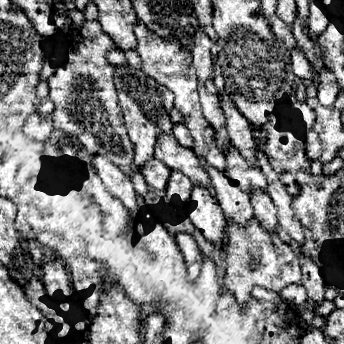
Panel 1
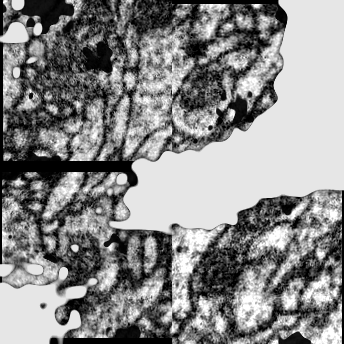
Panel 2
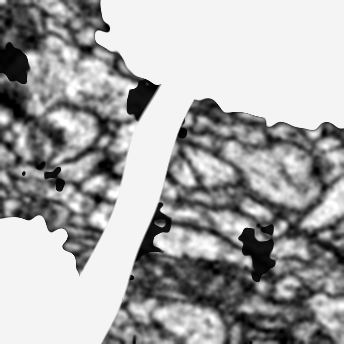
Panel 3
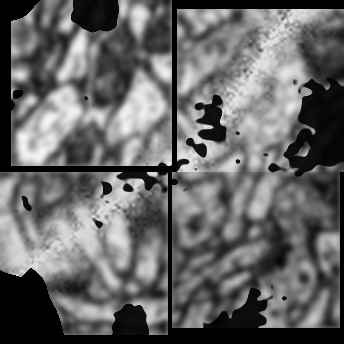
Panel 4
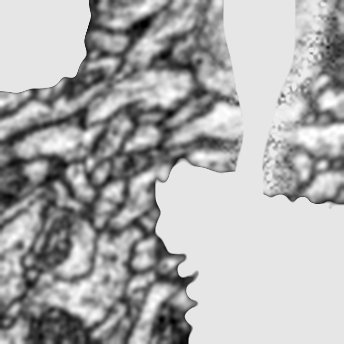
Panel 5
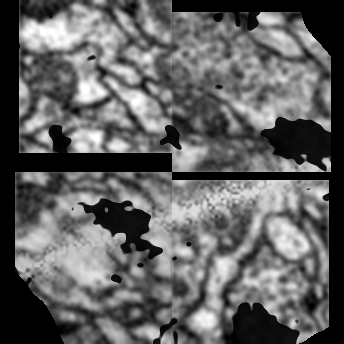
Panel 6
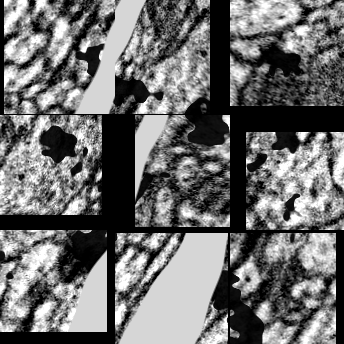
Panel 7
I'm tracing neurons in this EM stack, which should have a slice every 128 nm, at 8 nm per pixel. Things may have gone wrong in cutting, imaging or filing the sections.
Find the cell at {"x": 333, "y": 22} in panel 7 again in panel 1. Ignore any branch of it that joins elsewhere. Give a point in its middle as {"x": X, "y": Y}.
{"x": 172, "y": 67}

